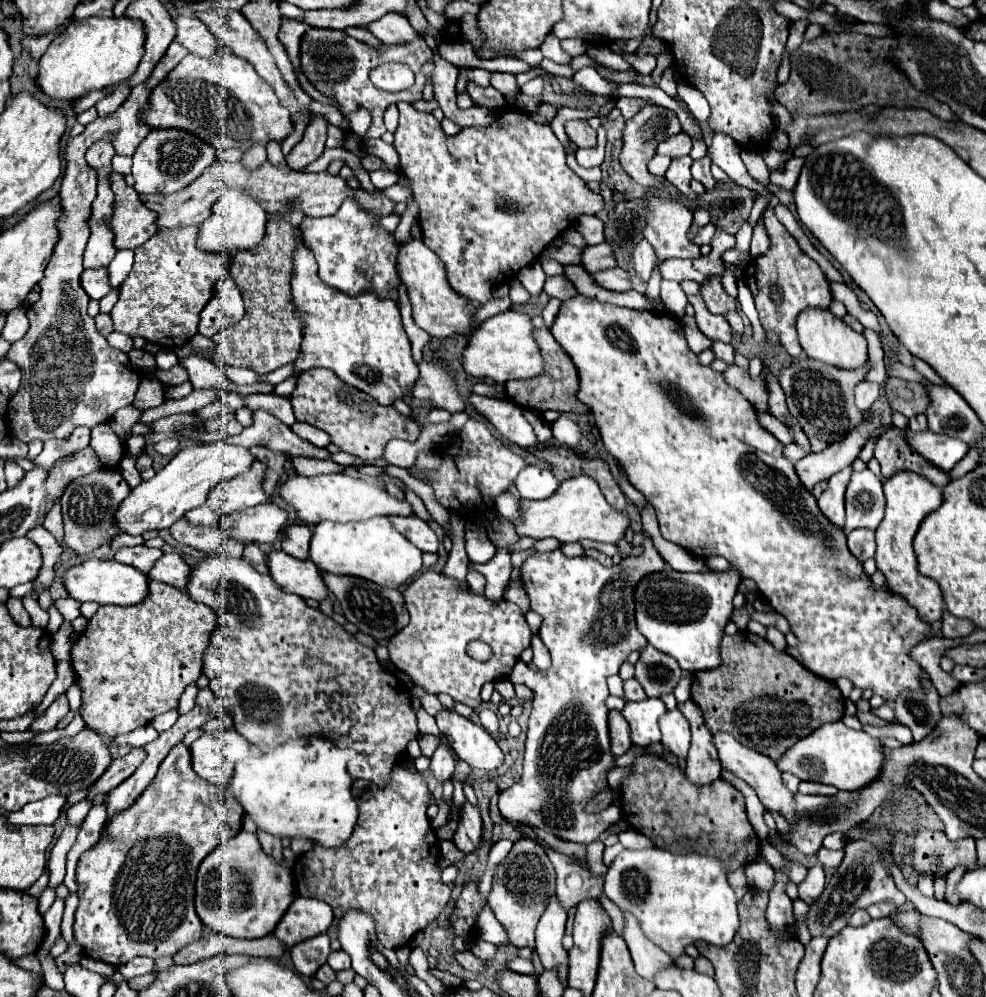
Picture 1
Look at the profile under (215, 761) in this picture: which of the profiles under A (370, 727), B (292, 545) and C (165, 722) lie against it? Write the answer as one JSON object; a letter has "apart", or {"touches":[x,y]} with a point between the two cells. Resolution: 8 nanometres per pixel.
{"A":{"touches":[242,735]},"B":"apart","C":"apart"}

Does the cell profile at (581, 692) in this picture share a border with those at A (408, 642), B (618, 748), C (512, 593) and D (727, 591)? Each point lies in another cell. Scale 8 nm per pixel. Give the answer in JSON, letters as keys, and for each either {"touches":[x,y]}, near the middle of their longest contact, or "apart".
{"A":{"touches":[512,668]},"B":{"touches":[609,736]},"C":{"touches":[526,593]},"D":{"touches":[634,603]}}

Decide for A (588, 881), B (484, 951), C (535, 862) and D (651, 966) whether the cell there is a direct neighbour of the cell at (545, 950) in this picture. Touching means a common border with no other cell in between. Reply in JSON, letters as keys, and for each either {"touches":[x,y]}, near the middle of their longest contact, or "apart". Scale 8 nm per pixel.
{"A":{"touches":[560,902]},"B":"apart","C":{"touches":[539,919]},"D":"apart"}

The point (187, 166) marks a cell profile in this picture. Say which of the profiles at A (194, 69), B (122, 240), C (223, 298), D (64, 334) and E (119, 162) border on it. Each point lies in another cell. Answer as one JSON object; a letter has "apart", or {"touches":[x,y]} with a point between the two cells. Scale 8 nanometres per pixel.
{"A":{"touches":[190,133]},"B":{"touches":[137,191]},"C":"apart","D":{"touches":[140,142]},"E":{"touches":[131,164]}}

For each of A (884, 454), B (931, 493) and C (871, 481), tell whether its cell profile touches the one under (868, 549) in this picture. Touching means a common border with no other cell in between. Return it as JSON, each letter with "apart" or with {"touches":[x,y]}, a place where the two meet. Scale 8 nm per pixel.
{"A":"apart","B":{"touches":[875,543]},"C":{"touches":[861,527]}}

